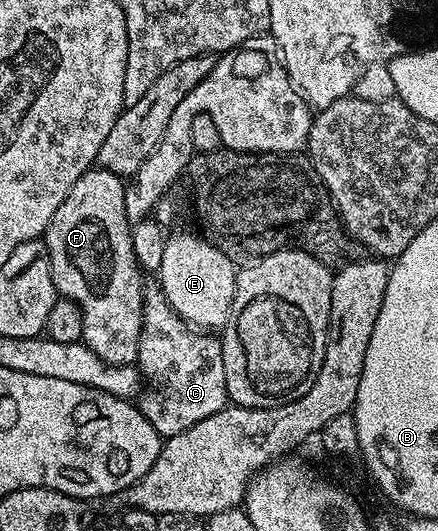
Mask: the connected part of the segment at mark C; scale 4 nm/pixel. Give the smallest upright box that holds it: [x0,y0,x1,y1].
[137,285,228,437]

